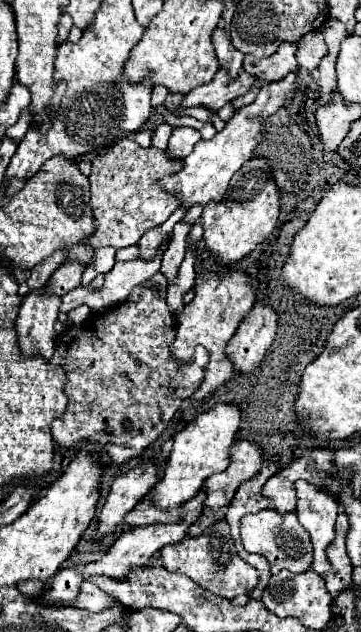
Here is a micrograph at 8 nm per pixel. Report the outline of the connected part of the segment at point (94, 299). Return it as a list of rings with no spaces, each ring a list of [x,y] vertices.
[[[163,251],[151,259],[133,259],[133,261],[117,261],[113,269],[105,275],[105,283],[101,291],[93,291],[91,287],[77,287],[61,297],[61,313],[69,313],[79,305],[91,307],[91,311],[105,311],[107,307],[115,307],[117,303],[125,301],[127,295],[147,279],[151,279],[161,267]]]

